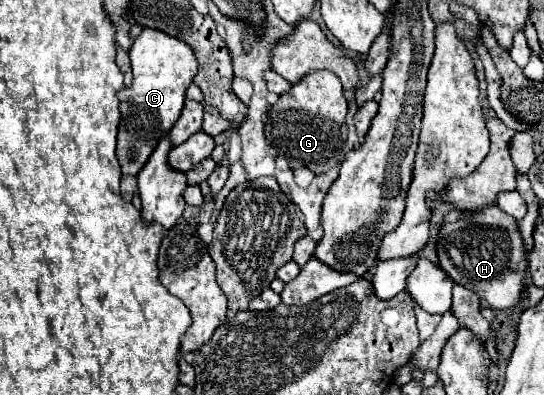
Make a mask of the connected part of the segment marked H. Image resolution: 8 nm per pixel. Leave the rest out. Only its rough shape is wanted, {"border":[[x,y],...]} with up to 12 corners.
{"border":[[497,206],[449,210],[437,260],[489,308],[513,308],[527,256]]}

